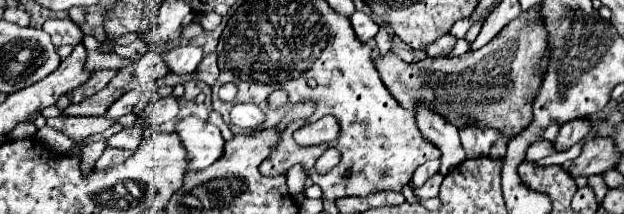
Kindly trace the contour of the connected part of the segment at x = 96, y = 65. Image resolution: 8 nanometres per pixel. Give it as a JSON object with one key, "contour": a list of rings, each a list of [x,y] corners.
{"contour":[[[86,35],[82,43],[87,47],[87,69],[89,71],[100,71],[103,69],[125,69],[129,65],[133,65],[131,59],[125,59],[117,55],[115,52],[103,54],[99,51],[99,41],[93,36]]]}

